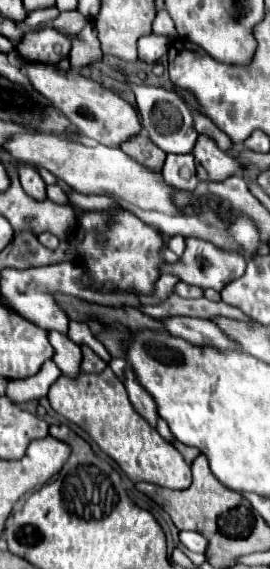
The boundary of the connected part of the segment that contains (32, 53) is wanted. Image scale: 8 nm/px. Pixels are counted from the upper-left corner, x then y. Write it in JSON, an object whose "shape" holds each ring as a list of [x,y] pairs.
{"shape":[[[45,27],[39,31],[25,33],[23,41],[17,45],[17,53],[31,61],[41,61],[49,65],[57,65],[71,51],[71,39],[53,27]]]}

